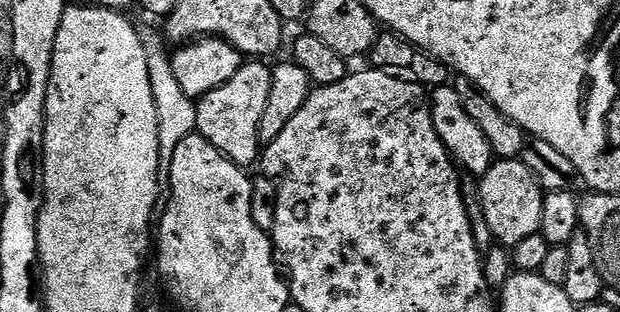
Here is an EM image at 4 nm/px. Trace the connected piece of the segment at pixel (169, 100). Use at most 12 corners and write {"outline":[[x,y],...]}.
{"outline":[[160,30],[139,38],[157,103],[158,189],[171,191],[173,151],[197,130],[196,98],[173,76]]}

